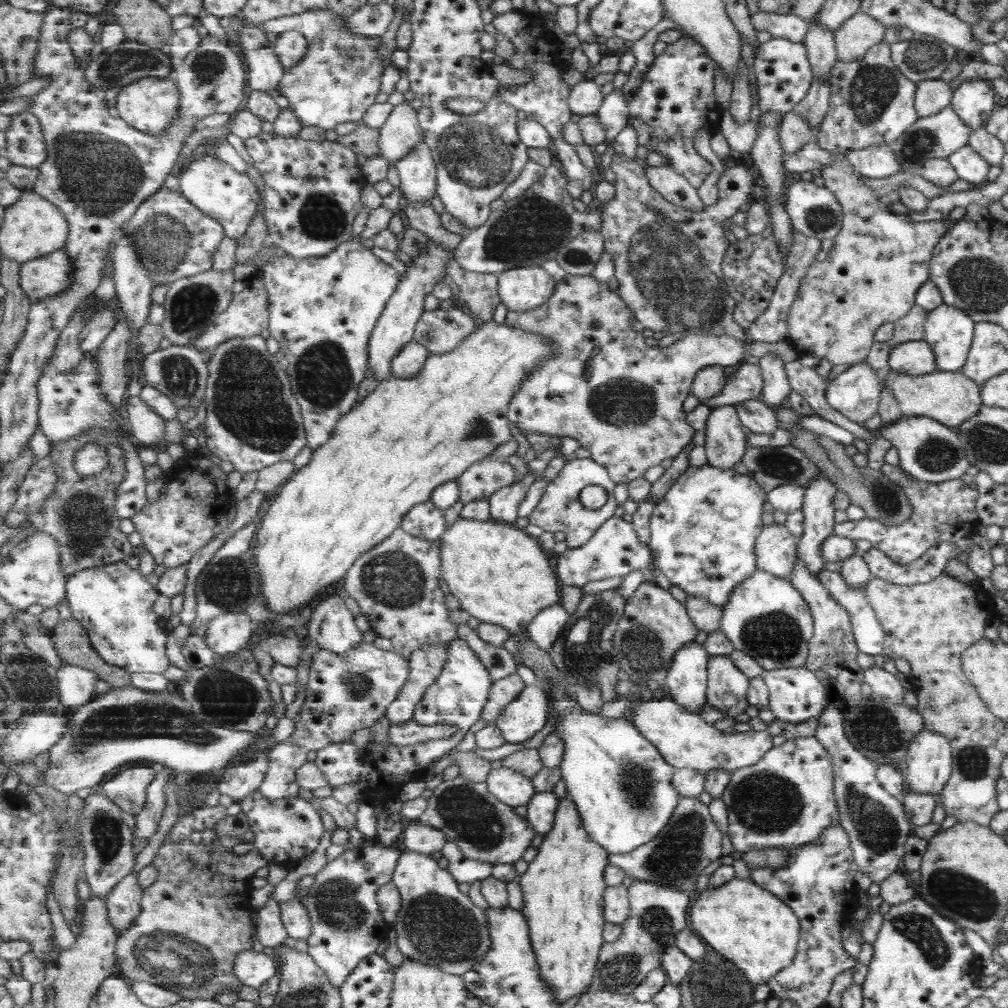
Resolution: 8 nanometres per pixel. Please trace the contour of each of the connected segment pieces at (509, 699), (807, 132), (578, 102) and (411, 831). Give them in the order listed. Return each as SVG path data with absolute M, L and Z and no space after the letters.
M518 673L494 682L493 691L489 703L486 705L483 719L490 724L496 723L496 720L502 716L502 712L504 712L508 704L518 700L526 687L526 682L522 680Z
M791 111L784 113L781 128L778 129L780 143L782 143L782 148L788 154L796 154L798 150L802 150L810 141L816 141L816 137L806 120L797 115Z
M586 78L572 88L573 94L570 95L570 106L572 106L574 113L584 117L600 112L606 98L600 84Z
M413 821L405 830L405 849L412 852L421 852L425 855L440 852L449 844L446 832L435 828L433 825Z

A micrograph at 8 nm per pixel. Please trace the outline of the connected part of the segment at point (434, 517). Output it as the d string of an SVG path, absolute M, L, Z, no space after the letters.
M430 500L417 505L406 515L402 528L414 534L414 536L424 537L424 539L438 541L445 534L446 516L438 505Z

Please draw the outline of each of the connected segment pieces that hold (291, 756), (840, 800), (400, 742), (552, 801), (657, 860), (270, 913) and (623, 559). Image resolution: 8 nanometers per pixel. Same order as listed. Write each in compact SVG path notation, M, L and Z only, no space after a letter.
M364 641L358 648L352 648L346 654L320 649L313 655L307 698L300 713L295 718L298 730L289 741L277 744L269 752L270 768L268 776L261 786L261 791L264 795L272 801L286 799L293 795L299 797L300 794L295 792L300 787L300 784L298 784L298 772L304 764L308 763L308 754L312 750L319 752L333 744L342 743L343 740L352 738L354 732L370 728L382 716L387 716L390 705L398 700L410 678L410 674L410 661L404 654L398 654L395 650L382 650L382 648L378 648L372 642Z
M829 702L824 707L824 711L817 716L818 728L816 733L814 733L814 737L820 741L820 744L830 754L830 760L835 771L834 795L838 804L838 811L840 812L841 828L848 836L854 863L858 866L858 871L862 875L870 878L872 883L880 885L894 872L900 872L898 866L900 866L900 862L902 862L905 855L905 843L910 837L910 829L912 827L910 826L909 818L906 817L903 802L886 792L881 787L878 779L876 779L877 765L869 758L866 758L857 748L854 748L854 745L848 740L846 734L846 713L845 708L840 708L840 705Z
M414 718L405 721L404 724L392 725L389 730L389 739L397 746L418 746L429 740L450 738L456 731L458 728L452 724L423 725Z
M537 792L537 796L530 801L526 819L538 835L546 836L553 832L560 808L561 800L554 792Z
M683 797L677 812L671 819L669 827L649 844L638 848L628 854L612 854L609 858L610 865L624 868L627 877L635 881L654 881L666 887L682 888L684 892L694 894L697 879L710 862L718 862L722 856L720 850L722 834L714 824L709 814L709 806L702 804L696 797Z
M275 899L269 900L259 912L259 940L265 947L276 950L284 946L290 938L288 927L282 918L282 904Z
M612 517L588 544L580 548L568 548L556 556L558 574L564 585L584 588L596 580L608 580L618 576L628 576L632 572L644 572L644 581L658 584L654 570L655 554L650 545L642 543L642 538L634 521L623 517Z

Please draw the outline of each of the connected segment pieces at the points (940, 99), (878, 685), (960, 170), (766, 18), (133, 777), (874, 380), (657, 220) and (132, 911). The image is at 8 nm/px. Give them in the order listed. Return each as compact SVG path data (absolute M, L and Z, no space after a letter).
M941 79L921 80L916 85L915 109L918 117L930 117L950 106L953 92Z
M872 665L864 670L864 682L870 686L875 695L892 704L902 704L905 688L896 675L878 665Z
M968 143L947 157L960 179L979 186L985 184L990 172L990 164Z
M758 11L750 16L756 30L770 32L774 38L802 43L808 32L808 22L795 14Z
M150 766L131 767L115 775L101 789L123 811L137 819L148 804L150 784L156 777Z
M857 363L840 372L827 384L825 398L834 410L863 424L877 414L883 386L881 373L865 363Z
M616 153L610 167L618 174L618 196L604 204L603 216L606 224L602 232L605 236L606 250L614 254L617 264L617 280L620 284L618 291L626 300L626 304L630 304L630 308L634 310L633 316L636 316L646 328L653 332L666 332L668 336L688 332L701 336L733 337L740 340L747 360L757 360L767 354L778 354L785 364L798 362L800 355L787 340L767 344L754 341L753 344L747 344L746 330L733 320L735 300L728 293L728 285L722 276L725 254L731 245L724 226L742 205L749 204L750 188L754 186L752 172L740 166L740 163L727 165L718 180L718 200L705 206L702 212L690 212L690 209L669 201L654 187L641 161Z
M138 874L122 880L108 896L110 920L117 926L119 936L130 930L142 914L144 886L140 885Z

